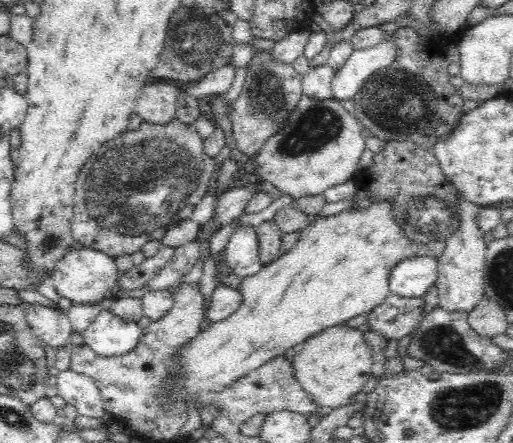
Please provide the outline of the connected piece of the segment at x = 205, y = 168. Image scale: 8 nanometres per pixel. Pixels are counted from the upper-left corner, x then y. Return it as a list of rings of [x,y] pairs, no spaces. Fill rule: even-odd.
[[[176,116],[162,124],[143,121],[136,131],[126,131],[104,142],[79,169],[72,194],[71,216],[68,218],[71,237],[113,258],[138,253],[148,241],[160,241],[172,226],[191,219],[194,206],[215,189],[208,187],[214,177],[215,166],[219,170],[226,159],[230,159],[229,147],[224,146],[211,158],[204,152],[204,139],[193,125],[182,123]]]

